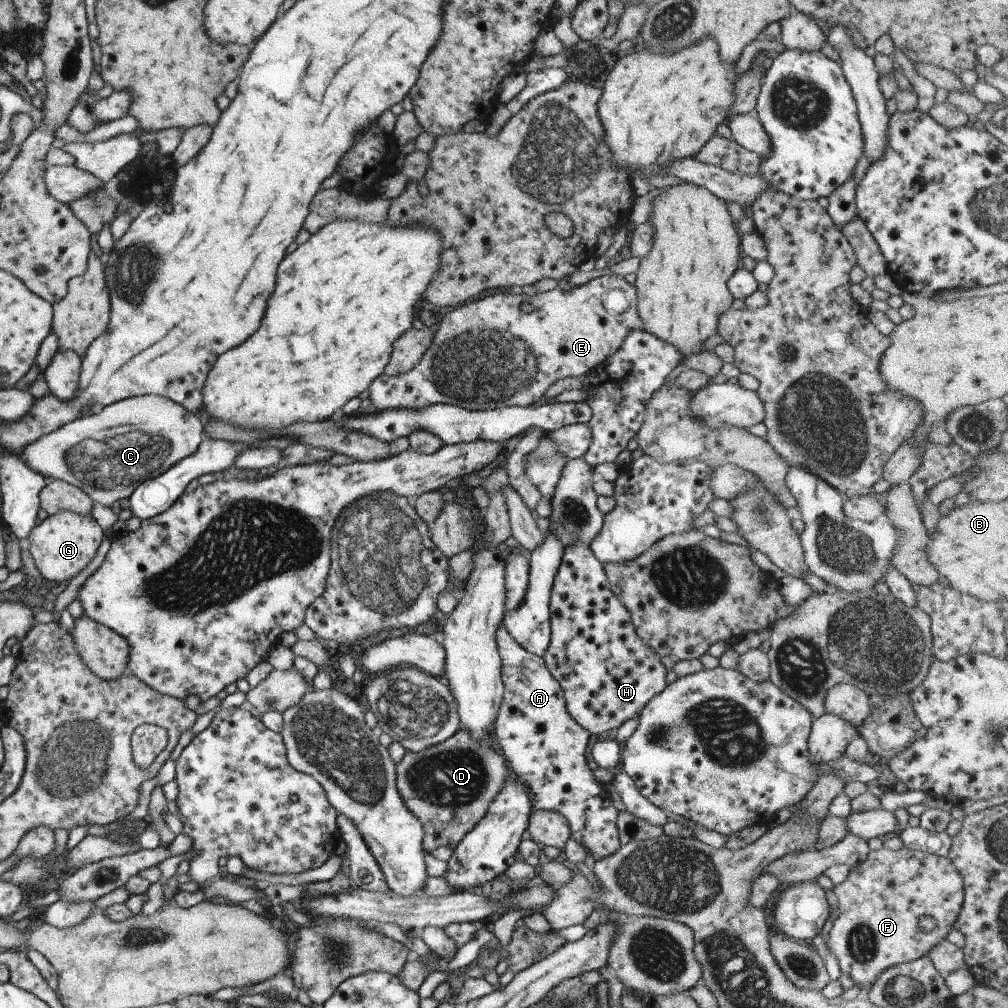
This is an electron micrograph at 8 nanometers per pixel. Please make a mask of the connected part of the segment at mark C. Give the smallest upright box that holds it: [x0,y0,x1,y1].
[18,395,203,507]

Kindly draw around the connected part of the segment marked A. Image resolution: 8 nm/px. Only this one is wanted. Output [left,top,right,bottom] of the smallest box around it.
[491,623,621,860]

